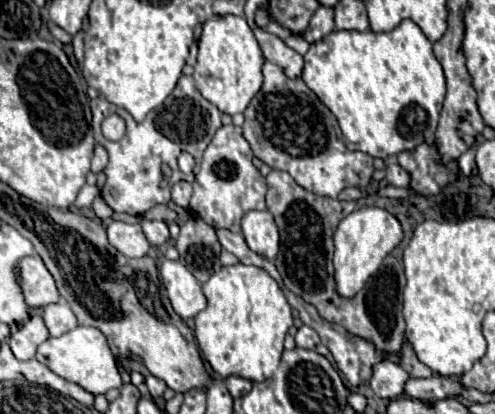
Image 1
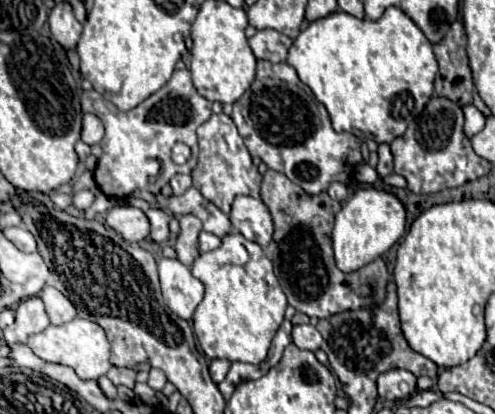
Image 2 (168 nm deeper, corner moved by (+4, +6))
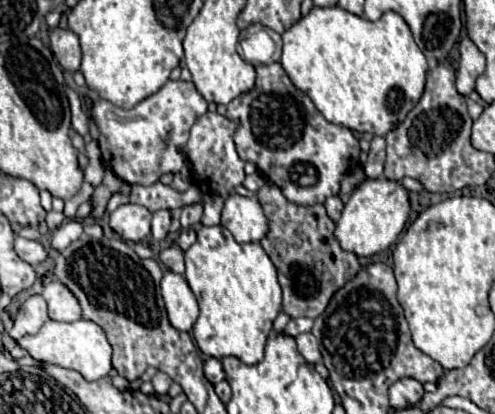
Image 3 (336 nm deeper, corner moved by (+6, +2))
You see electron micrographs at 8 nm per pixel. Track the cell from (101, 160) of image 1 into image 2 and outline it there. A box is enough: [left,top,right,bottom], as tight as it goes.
[81,114,103,144]

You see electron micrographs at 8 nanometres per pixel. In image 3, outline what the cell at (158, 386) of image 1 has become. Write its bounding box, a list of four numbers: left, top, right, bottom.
[151,372,171,396]

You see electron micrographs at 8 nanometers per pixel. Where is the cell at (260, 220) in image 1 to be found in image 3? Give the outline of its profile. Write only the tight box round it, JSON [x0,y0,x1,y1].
[221,194,269,242]

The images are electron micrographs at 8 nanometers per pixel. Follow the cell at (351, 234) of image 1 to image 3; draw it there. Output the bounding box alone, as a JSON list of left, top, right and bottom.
[335,178,409,258]

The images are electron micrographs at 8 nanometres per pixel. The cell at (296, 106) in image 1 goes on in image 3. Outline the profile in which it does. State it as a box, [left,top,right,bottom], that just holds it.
[225,62,361,206]

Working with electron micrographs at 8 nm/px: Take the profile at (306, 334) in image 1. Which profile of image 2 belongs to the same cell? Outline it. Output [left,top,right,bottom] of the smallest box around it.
[293,324,323,352]

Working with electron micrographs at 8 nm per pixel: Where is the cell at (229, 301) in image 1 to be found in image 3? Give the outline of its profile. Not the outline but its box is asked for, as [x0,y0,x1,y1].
[185,226,281,366]

